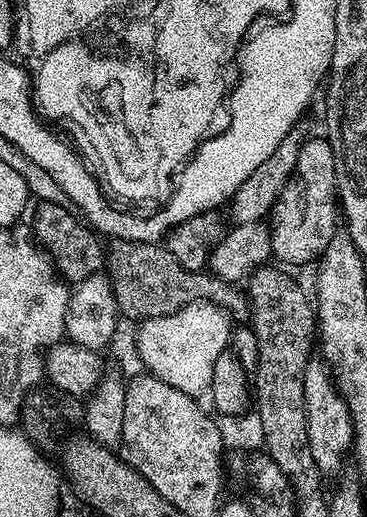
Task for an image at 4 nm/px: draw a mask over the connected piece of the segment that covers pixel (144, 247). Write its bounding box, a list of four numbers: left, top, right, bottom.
[107,239,250,321]

